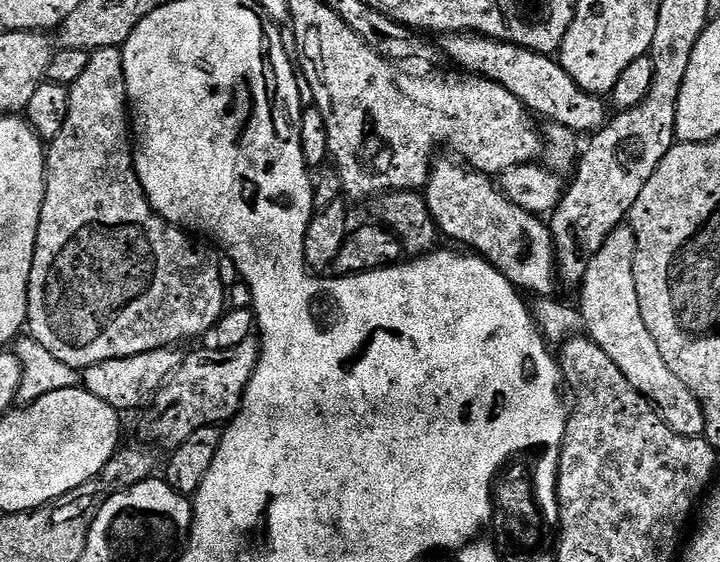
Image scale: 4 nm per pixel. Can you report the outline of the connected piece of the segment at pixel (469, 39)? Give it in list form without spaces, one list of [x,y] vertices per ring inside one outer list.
[[[450,32],[441,35],[438,40],[443,55],[457,64],[457,69],[474,76],[483,76],[485,80],[498,82],[506,86],[514,98],[524,103],[529,113],[537,117],[545,116],[553,125],[568,128],[573,134],[591,134],[604,127],[605,101],[599,96],[592,96],[568,74],[559,59],[542,52],[532,52],[529,48],[520,48],[516,44],[507,44],[489,36],[474,32]]]

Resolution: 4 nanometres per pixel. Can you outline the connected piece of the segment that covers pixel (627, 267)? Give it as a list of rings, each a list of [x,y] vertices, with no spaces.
[[[619,226],[611,232],[604,248],[597,253],[596,257],[590,262],[584,274],[584,279],[579,285],[580,302],[578,302],[579,312],[584,319],[583,331],[597,344],[622,370],[622,374],[630,382],[630,386],[641,396],[647,398],[648,403],[660,413],[664,419],[664,425],[670,430],[674,430],[677,436],[699,436],[704,435],[704,412],[700,409],[699,402],[694,398],[694,394],[688,392],[688,388],[666,366],[666,358],[658,354],[658,346],[654,338],[650,338],[650,330],[646,330],[646,322],[642,322],[642,310],[638,306],[638,290],[634,286],[634,274],[632,273],[632,255],[636,252],[636,240],[632,237],[632,229],[628,226]]]

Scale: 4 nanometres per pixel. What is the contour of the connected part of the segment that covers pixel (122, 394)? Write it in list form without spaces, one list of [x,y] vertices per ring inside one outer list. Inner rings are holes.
[[[175,347],[159,348],[146,354],[134,354],[130,358],[114,358],[110,362],[98,362],[83,369],[82,387],[90,394],[94,394],[94,398],[102,398],[102,402],[106,402],[121,414],[132,411],[135,413],[137,410],[147,408],[178,370],[182,356],[176,352],[179,351]]]

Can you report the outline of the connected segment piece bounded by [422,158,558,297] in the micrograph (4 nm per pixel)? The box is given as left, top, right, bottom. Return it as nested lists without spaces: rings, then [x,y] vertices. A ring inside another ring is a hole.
[[[451,159],[433,163],[428,183],[422,189],[437,229],[492,264],[518,290],[551,297],[558,285],[551,227],[545,221],[543,224],[537,213],[514,206],[484,173],[465,166],[459,159]]]

